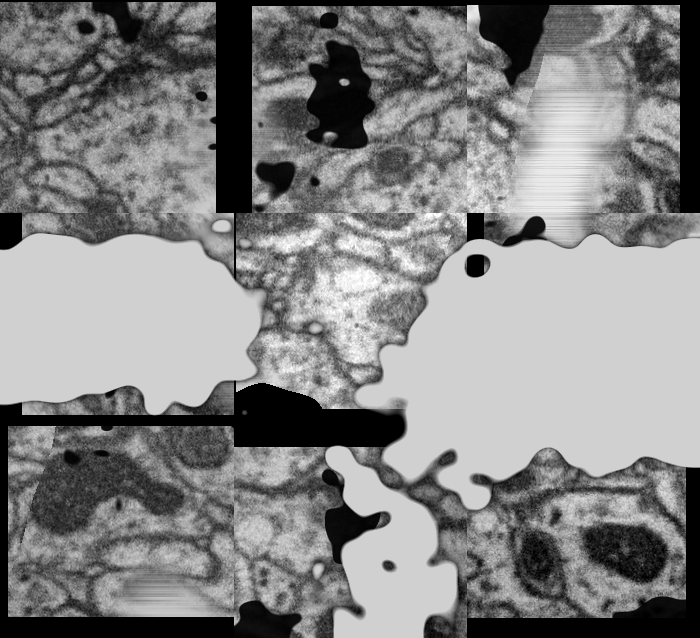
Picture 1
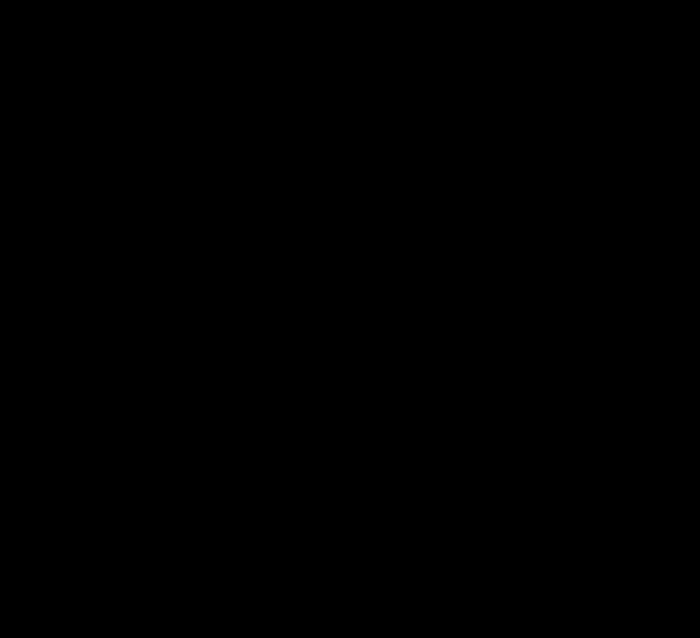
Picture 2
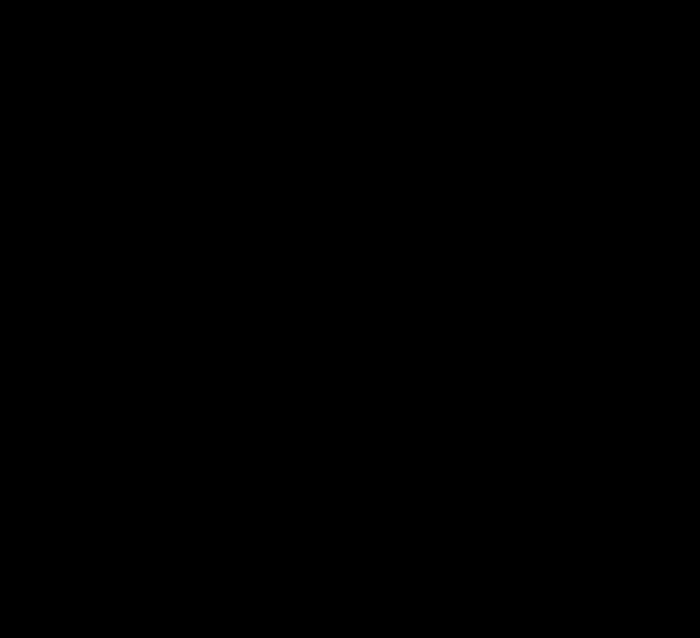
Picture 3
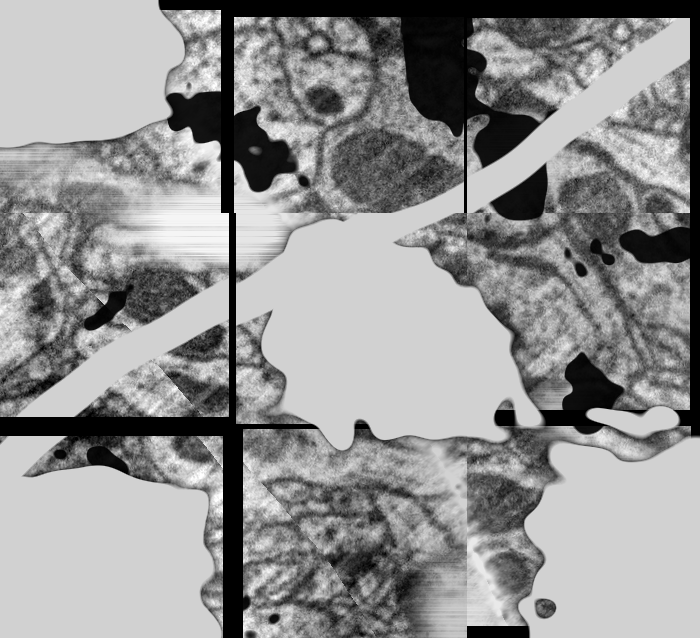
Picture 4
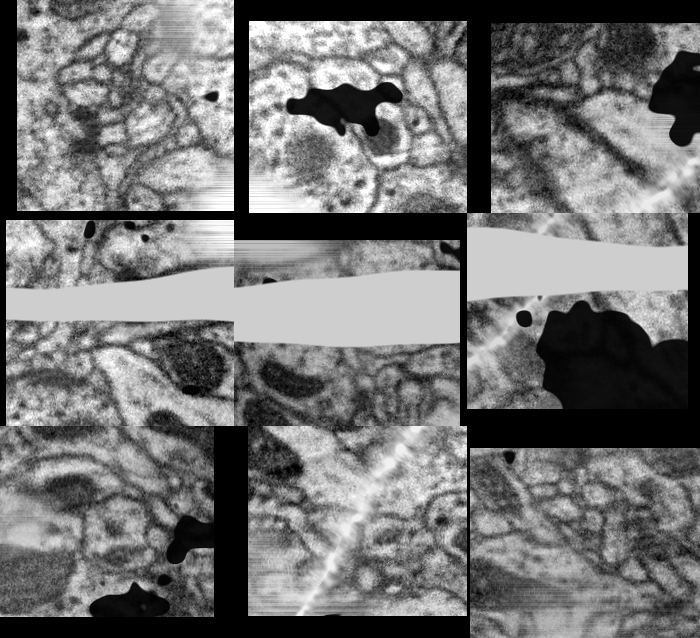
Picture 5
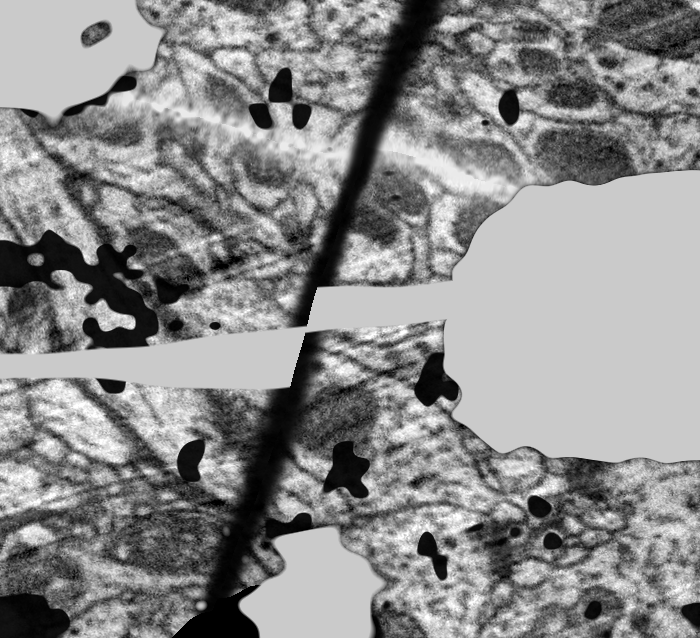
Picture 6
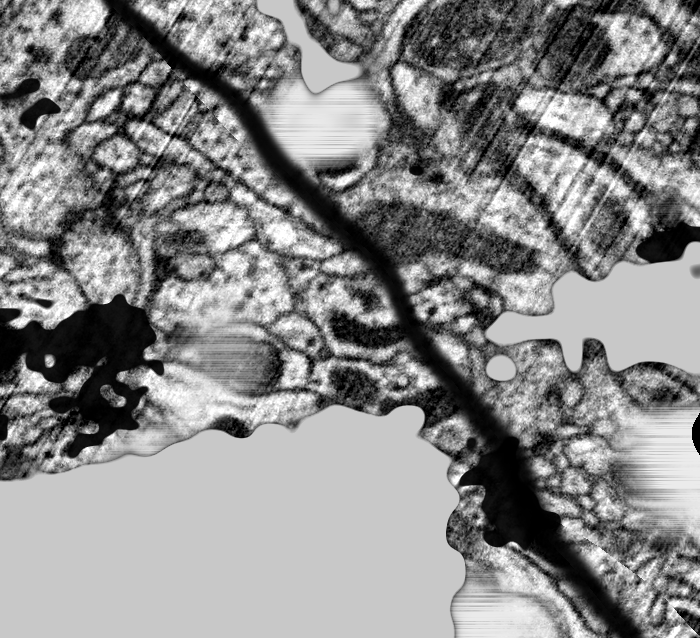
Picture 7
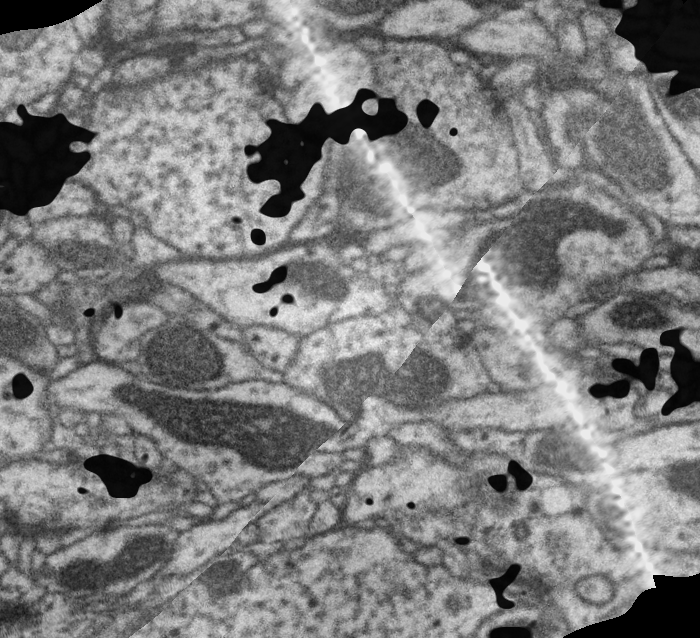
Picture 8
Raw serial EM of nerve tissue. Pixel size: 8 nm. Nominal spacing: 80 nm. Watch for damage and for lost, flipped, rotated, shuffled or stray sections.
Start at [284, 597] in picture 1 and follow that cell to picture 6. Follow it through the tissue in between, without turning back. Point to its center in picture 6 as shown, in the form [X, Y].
[448, 263]

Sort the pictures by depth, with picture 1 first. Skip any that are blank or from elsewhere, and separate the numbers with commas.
1, 8, 4, 7, 5, 6

